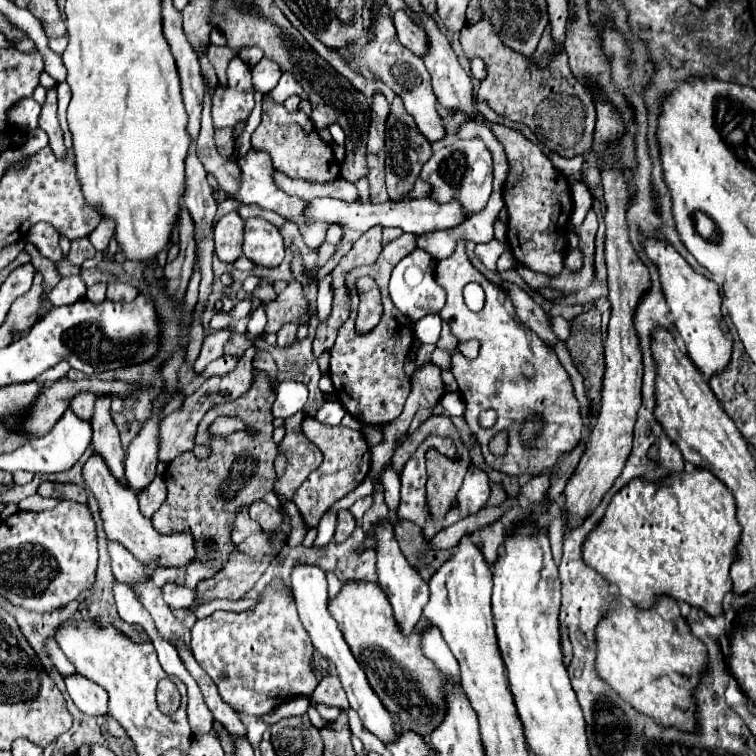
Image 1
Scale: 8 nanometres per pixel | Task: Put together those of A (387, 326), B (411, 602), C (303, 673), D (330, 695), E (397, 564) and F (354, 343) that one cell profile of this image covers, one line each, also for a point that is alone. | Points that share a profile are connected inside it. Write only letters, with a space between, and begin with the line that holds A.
A F
B E
C
D

